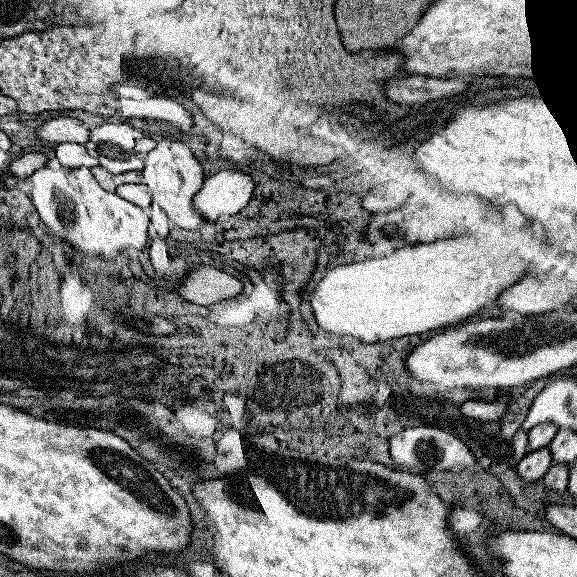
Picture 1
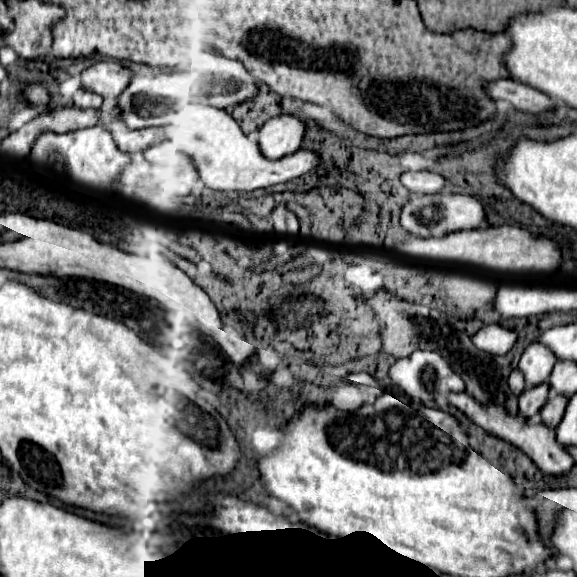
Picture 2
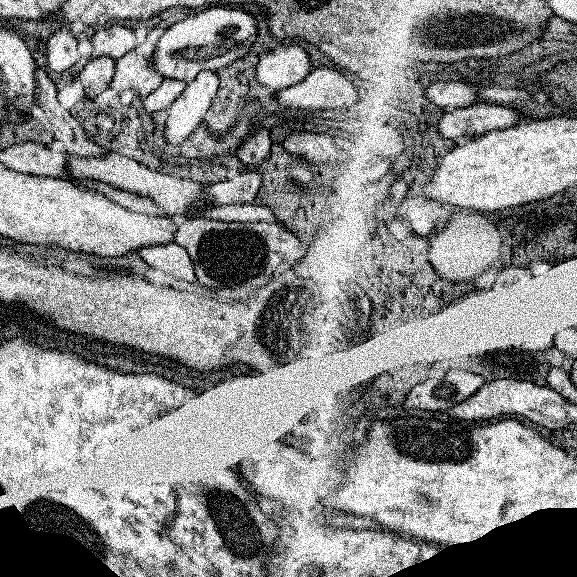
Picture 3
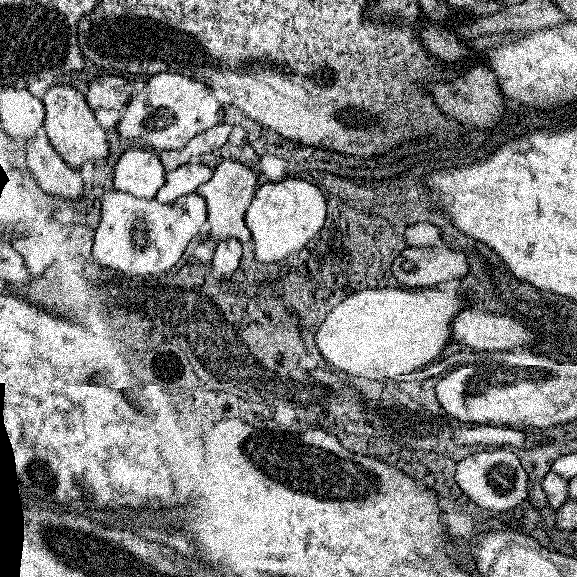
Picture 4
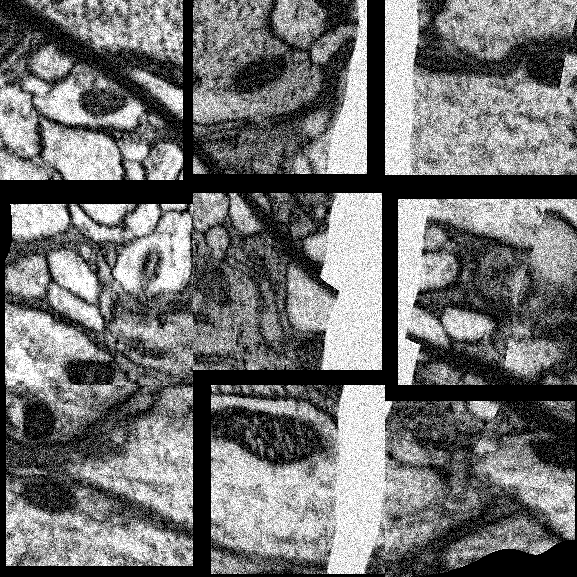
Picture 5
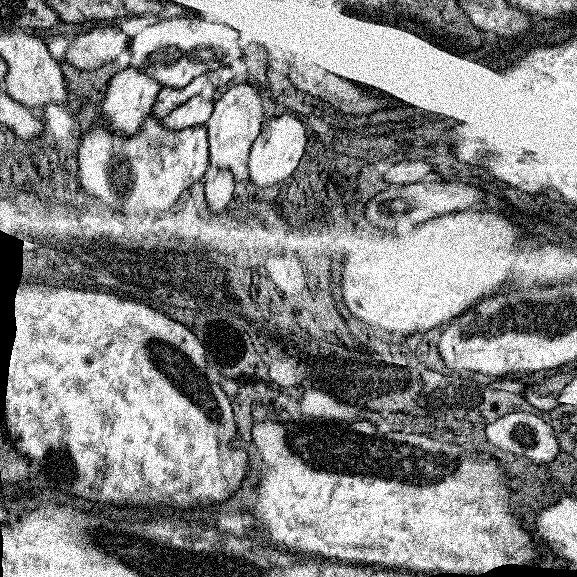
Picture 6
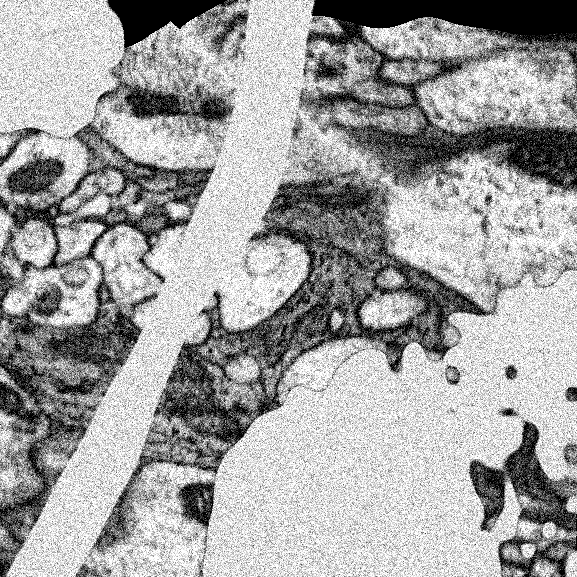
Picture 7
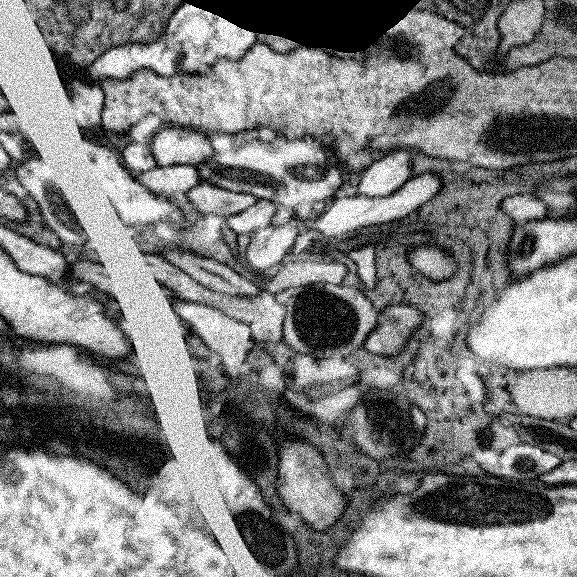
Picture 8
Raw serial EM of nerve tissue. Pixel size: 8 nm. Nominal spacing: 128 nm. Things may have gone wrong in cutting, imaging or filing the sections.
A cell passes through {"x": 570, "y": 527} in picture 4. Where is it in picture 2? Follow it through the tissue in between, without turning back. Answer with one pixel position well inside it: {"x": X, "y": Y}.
{"x": 533, "y": 401}

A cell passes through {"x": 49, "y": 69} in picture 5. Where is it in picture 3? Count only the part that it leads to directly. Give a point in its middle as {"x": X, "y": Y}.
{"x": 112, "y": 41}

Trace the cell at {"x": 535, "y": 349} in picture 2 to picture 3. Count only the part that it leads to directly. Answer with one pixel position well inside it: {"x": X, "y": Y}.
{"x": 568, "y": 340}

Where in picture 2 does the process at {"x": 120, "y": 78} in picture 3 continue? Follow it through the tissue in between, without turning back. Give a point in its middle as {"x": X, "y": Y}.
{"x": 130, "y": 141}

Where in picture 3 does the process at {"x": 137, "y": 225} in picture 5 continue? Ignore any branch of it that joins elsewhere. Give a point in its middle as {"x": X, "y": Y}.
{"x": 62, "y": 46}

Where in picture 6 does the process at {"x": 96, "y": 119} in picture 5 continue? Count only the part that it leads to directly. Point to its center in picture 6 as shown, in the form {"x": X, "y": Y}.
{"x": 180, "y": 48}

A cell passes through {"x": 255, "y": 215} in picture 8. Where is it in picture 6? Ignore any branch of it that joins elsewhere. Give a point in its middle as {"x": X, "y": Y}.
{"x": 197, "y": 111}

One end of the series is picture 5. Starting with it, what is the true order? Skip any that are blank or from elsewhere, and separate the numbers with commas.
5, 7, 4, 6, 1, 2, 8, 3

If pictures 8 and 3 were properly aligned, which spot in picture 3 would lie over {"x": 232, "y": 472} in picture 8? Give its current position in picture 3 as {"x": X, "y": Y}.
{"x": 155, "y": 378}

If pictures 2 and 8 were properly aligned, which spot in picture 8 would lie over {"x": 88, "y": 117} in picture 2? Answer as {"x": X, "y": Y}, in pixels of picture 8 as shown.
{"x": 146, "y": 184}

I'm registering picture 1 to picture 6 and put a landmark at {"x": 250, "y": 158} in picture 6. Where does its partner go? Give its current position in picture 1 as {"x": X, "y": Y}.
{"x": 179, "y": 211}

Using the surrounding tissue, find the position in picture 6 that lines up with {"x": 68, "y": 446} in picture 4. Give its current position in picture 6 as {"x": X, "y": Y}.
{"x": 84, "y": 411}

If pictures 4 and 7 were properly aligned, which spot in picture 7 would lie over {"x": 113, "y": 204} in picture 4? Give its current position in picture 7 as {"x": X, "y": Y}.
{"x": 14, "y": 261}

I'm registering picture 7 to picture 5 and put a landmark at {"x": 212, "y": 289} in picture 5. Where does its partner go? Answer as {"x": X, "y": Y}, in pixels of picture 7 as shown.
{"x": 178, "y": 381}

